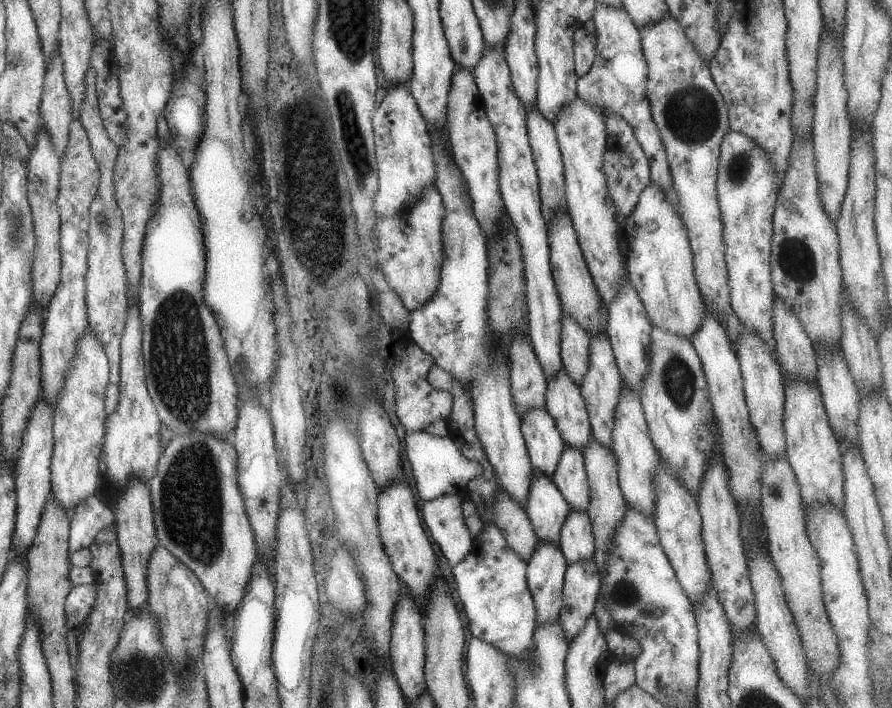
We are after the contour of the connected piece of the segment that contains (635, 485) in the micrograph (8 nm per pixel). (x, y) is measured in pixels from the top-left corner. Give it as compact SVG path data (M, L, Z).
M621 387L619 402L613 410L613 426L611 426L611 448L615 455L618 486L624 503L633 510L652 518L655 510L655 494L653 494L653 474L657 470L659 462L652 440L649 436L648 427L642 412L639 396L633 390L625 390Z

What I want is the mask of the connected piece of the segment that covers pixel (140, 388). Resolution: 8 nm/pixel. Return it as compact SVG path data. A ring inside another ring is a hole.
M133 298L126 299L126 319L120 344L120 372L117 406L103 422L103 442L99 452L99 472L110 487L123 488L129 478L147 482L155 474L160 456L160 420L145 386L145 371L141 350L141 320Z

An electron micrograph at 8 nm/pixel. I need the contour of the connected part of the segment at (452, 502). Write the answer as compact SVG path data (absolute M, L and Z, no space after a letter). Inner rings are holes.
M441 495L421 503L421 518L451 566L461 562L471 548L471 534L463 521L463 498Z

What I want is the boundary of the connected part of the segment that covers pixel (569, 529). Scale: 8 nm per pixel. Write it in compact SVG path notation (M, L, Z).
M570 509L559 531L558 547L567 564L592 559L594 536L586 512Z

